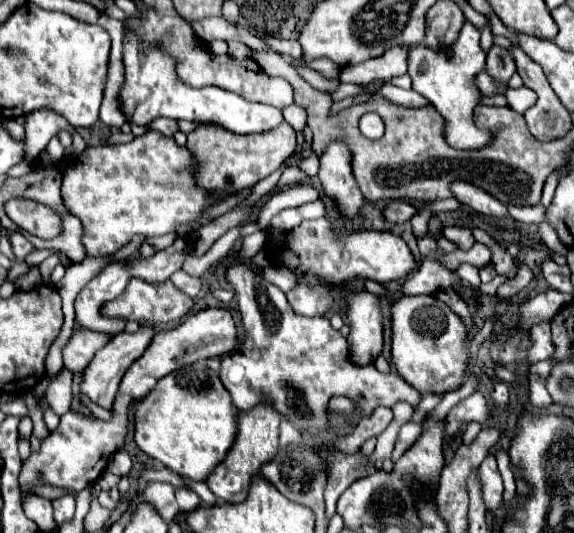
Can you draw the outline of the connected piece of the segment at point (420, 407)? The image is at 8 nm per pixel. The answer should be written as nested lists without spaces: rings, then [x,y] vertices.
[[[427,393],[422,396],[420,403],[417,405],[413,416],[412,422],[421,423],[423,418],[428,415],[441,401],[442,395]]]

